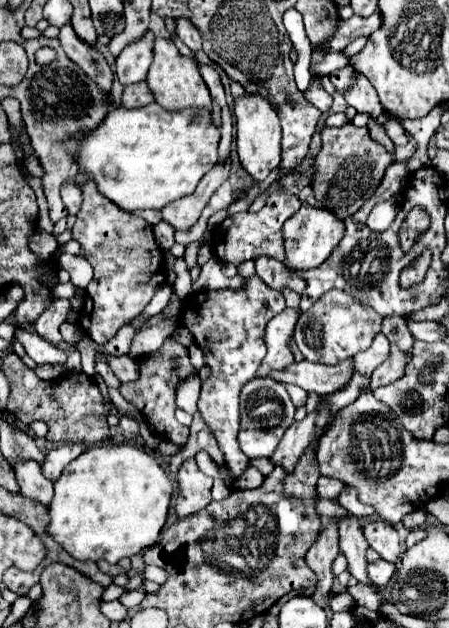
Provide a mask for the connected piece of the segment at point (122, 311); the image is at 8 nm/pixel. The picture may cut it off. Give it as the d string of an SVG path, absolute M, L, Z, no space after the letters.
M89 177L83 185L83 205L73 225L73 239L81 243L87 261L95 269L95 277L87 285L85 305L79 313L79 327L83 327L93 341L103 344L141 313L155 289L165 283L163 251L155 243L153 227L145 219L109 203Z

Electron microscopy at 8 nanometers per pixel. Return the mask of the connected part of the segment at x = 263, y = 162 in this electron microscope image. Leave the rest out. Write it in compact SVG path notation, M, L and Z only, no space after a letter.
M245 95L235 101L237 117L237 153L243 169L255 179L265 181L281 163L281 125L275 109L259 95Z

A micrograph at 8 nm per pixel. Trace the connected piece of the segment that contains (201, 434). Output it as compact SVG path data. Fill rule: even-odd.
M197 413L197 415L193 417L193 423L191 423L191 437L189 437L187 445L183 447L183 451L179 451L179 453L175 453L175 455L171 457L171 465L169 465L169 471L171 471L171 473L169 473L169 475L171 475L173 481L175 481L175 477L177 477L177 471L179 471L181 463L183 463L185 459L195 457L199 451L207 451L217 465L221 465L221 467L225 465L225 457L221 455L221 449L217 447L217 441L213 439L213 433L209 431L209 427L203 423L201 415Z

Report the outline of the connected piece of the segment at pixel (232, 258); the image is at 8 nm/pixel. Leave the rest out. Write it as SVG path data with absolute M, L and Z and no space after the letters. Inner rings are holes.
M273 193L273 195L267 197L267 203L265 203L265 207L261 211L257 211L257 213L243 211L243 213L227 217L213 231L213 249L215 249L215 253L219 257L219 261L239 265L239 263L243 263L247 259L257 259L261 255L267 255L267 257L283 261L285 251L283 251L281 227L299 207L301 207L301 201L295 195Z

